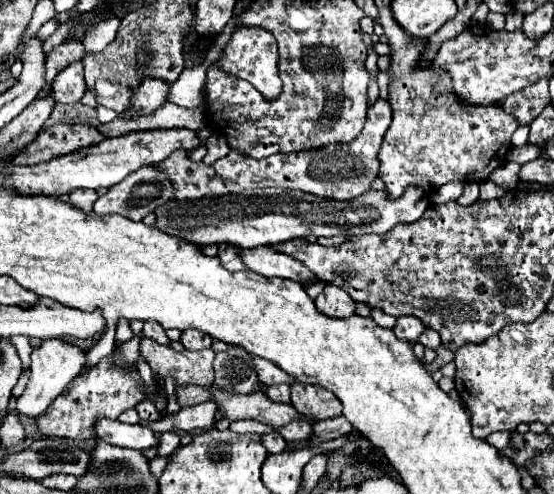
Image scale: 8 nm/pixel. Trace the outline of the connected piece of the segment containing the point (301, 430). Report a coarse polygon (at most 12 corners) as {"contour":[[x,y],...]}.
{"contour":[[294,419],[278,433],[290,441],[304,441],[312,433],[306,419]]}

